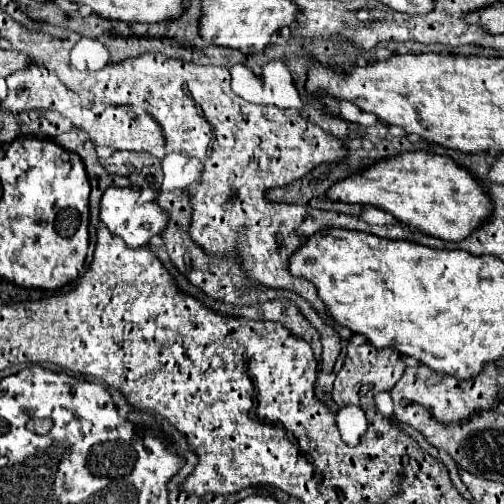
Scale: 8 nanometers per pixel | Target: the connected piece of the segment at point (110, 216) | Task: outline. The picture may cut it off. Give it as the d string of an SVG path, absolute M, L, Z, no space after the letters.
M109 187L101 197L101 211L99 211L101 223L119 239L125 241L127 247L137 249L141 245L147 245L151 237L159 235L159 229L167 223L167 217L159 213L159 207L153 205L153 201L143 203L139 199L139 191L131 187Z

